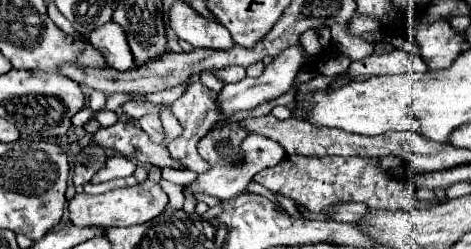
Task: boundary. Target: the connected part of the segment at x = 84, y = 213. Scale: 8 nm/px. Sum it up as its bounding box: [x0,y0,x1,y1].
[69,179,167,227]

